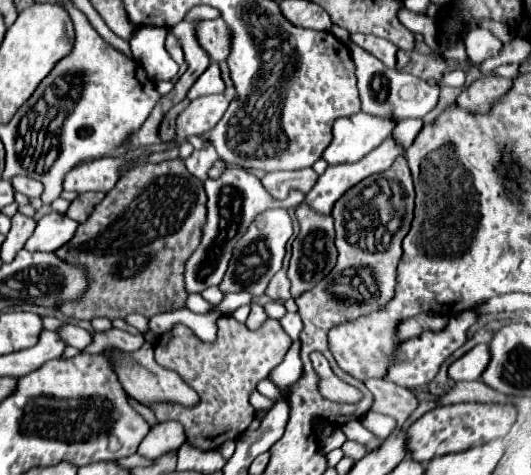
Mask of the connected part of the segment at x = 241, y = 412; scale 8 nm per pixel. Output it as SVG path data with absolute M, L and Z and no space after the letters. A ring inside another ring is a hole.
M221 316L216 324L218 331L215 342L201 342L187 326L177 324L173 330L159 336L155 344L155 360L159 362L159 366L175 370L193 390L197 390L201 402L195 408L159 404L153 408L153 412L159 422L181 422L187 436L187 444L197 446L199 450L217 450L223 442L235 440L239 434L245 432L245 428L255 416L255 410L249 404L251 392L257 388L259 380L267 378L269 372L283 362L291 346L291 338L283 332L281 324L271 318L255 332L232 316ZM247 352L249 374L245 374L245 366L239 366L241 358L237 358L243 356L245 362Z

